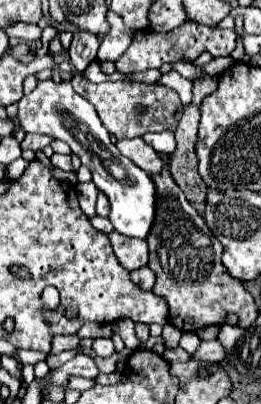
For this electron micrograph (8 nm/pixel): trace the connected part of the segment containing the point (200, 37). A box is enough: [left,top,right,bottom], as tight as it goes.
[116,21,236,73]

